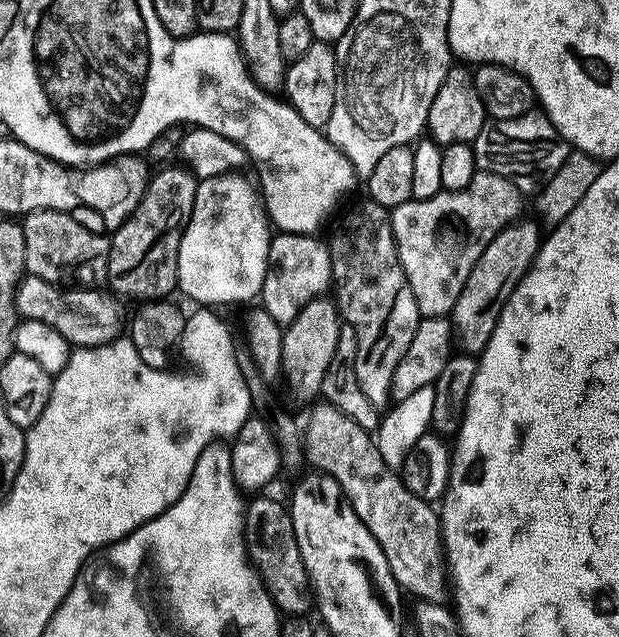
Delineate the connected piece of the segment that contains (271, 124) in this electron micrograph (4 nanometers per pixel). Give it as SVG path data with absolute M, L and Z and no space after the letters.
M197 32L188 38L174 39L164 33L164 46L172 46L172 54L164 54L164 62L204 62L204 94L212 94L212 118L192 118L189 125L200 127L240 145L247 157L258 162L261 170L269 170L269 164L276 164L282 158L282 150L289 154L288 166L274 166L262 176L262 202L271 223L283 233L312 234L325 218L328 210L338 198L338 194L350 189L356 173L348 159L328 141L327 137L315 126L308 125L298 112L285 101L278 101L271 93L264 91L251 76L242 55L237 39L227 34Z

